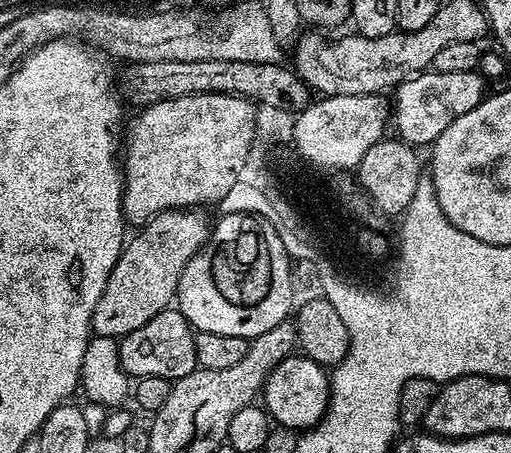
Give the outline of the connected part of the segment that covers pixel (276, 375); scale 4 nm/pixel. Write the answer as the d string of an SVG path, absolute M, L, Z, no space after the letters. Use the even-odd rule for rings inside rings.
M292 353L282 359L267 376L261 392L261 403L267 414L278 426L280 423L294 433L302 433L320 423L330 398L328 372L302 353Z

